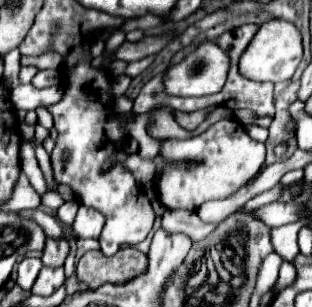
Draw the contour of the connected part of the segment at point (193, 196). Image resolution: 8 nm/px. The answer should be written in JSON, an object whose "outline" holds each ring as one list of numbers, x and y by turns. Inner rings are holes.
{"outline":[[220,120,216,124,212,124,206,132,202,132,200,136,196,138,190,138,190,140,162,140,160,144,160,156,164,160,168,160,170,164,164,166,164,170,160,172,160,176,154,180,154,186,158,190,158,200,168,208,168,210,198,210,204,202,208,200,224,200,228,198,230,194,234,194,240,186,248,184,262,168,264,164,264,156,266,156,266,148,264,144,252,140,248,136,248,132,244,132,242,124,236,122,236,120],[184,160,192,160,196,162,194,168,184,168,184,166,176,166,176,162,184,162]]}

